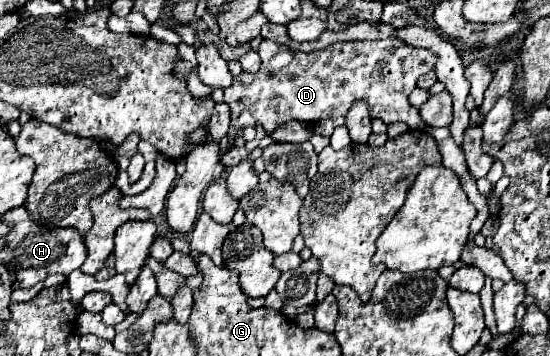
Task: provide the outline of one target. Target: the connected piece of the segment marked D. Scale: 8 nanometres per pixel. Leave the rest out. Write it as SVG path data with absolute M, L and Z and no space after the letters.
M379 39L379 41L347 41L333 43L321 51L291 51L287 45L279 45L275 41L263 41L259 45L261 69L257 73L241 73L233 85L225 89L225 103L231 107L231 127L235 127L237 117L243 111L249 111L255 121L265 129L265 133L273 133L279 125L287 121L307 121L317 123L323 119L345 117L353 105L353 101L365 101L371 117L379 117L385 125L391 123L407 123L411 129L423 129L425 123L419 117L419 109L409 103L411 91L417 87L417 79L425 75L435 63L437 55L423 47L407 45L399 39Z

